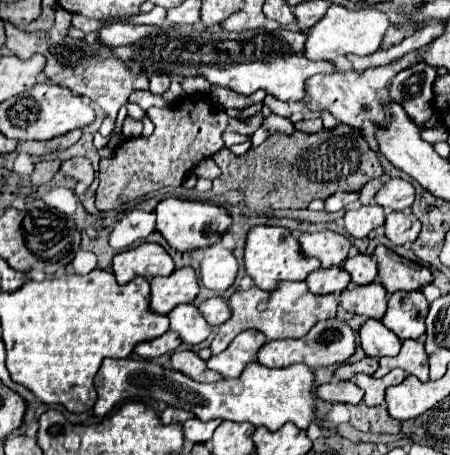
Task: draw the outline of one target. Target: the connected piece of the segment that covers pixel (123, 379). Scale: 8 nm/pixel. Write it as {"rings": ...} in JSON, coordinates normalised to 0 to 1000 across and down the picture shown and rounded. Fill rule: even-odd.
{"rings":[[[238,787],[224,804],[224,813],[211,826],[211,853],[216,853],[216,884],[207,892],[207,910],[211,914],[238,914],[256,892],[264,892],[269,884],[287,884],[287,879],[353,879],[367,884],[376,892],[393,892],[393,897],[411,897],[420,905],[433,910],[433,919],[442,919],[447,927],[464,927],[464,923],[513,923],[513,927],[553,927],[562,936],[584,936],[602,949],[620,945],[633,927],[651,927],[664,945],[682,945],[682,936],[696,923],[700,910],[700,870],[696,870],[696,813],[678,800],[651,800],[638,809],[589,809],[576,796],[562,796],[544,809],[544,818],[531,831],[518,835],[487,835],[478,844],[447,844],[424,835],[411,822],[371,813],[349,804],[336,791],[296,791],[296,787],[278,787],[278,791],[247,791]]]}

